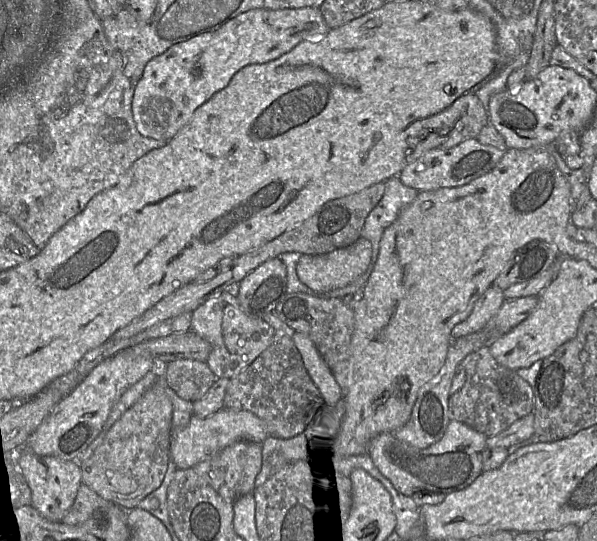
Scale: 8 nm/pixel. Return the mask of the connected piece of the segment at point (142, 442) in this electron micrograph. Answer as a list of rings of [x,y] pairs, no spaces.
[[[161,373],[158,381],[108,430],[93,455],[80,464],[82,483],[126,511],[135,509],[163,481],[169,461],[172,411],[173,405]]]

